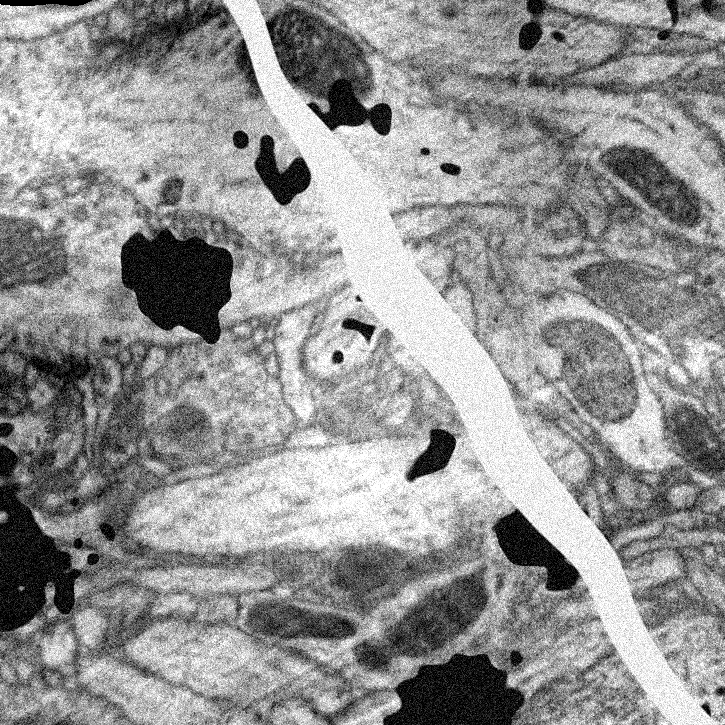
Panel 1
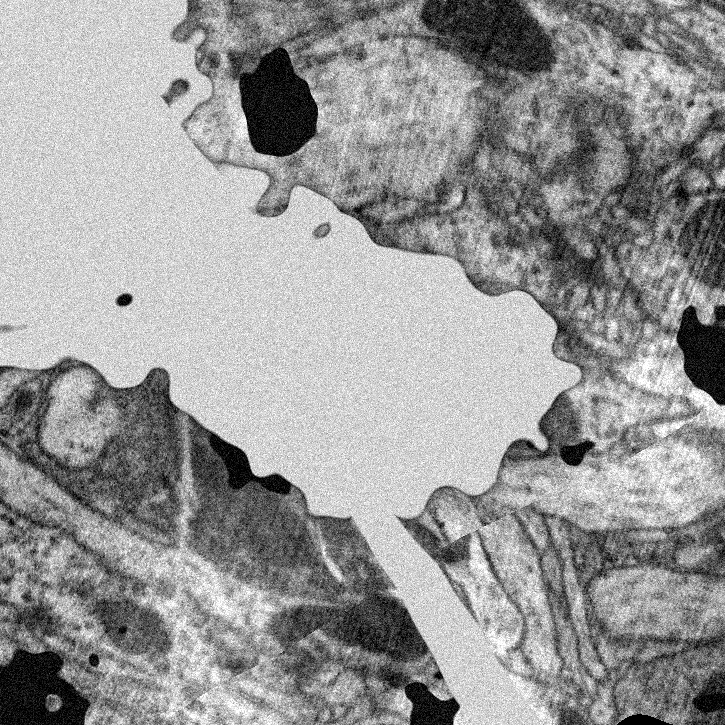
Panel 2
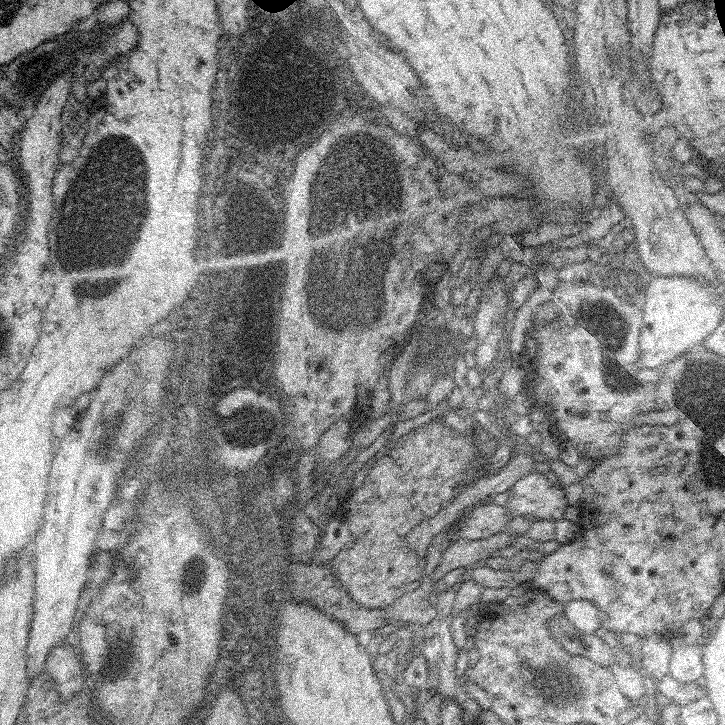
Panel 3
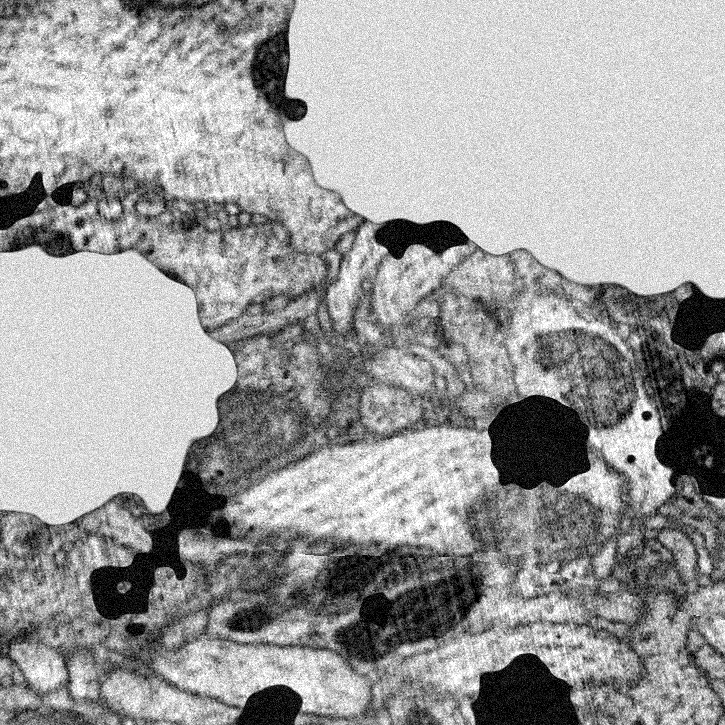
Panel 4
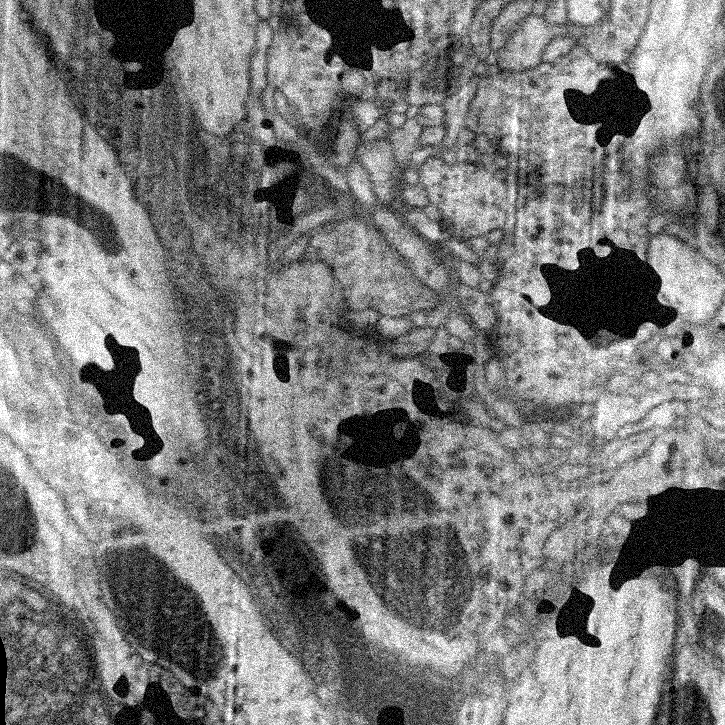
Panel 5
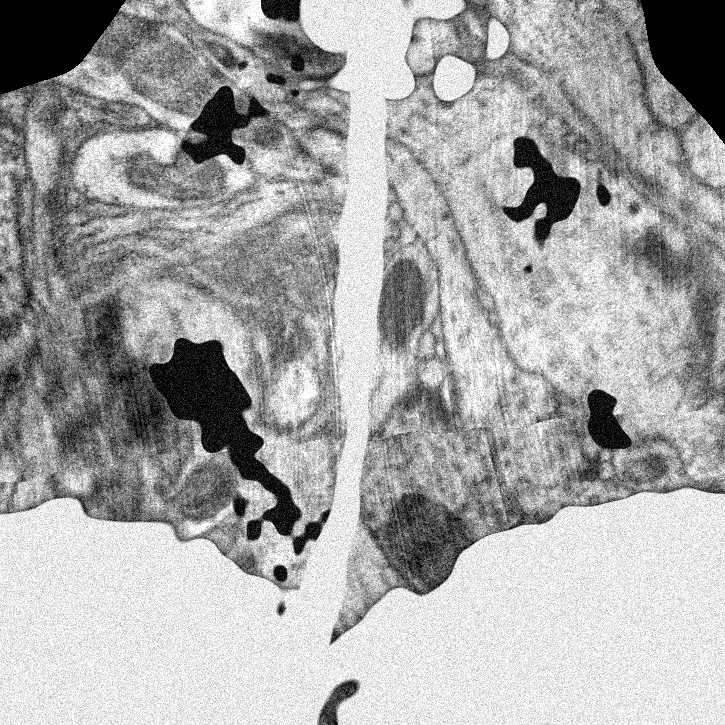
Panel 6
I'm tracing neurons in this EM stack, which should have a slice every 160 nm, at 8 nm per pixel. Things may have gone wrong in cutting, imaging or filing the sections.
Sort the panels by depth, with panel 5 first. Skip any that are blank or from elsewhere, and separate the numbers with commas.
5, 3, 2, 6, 1, 4

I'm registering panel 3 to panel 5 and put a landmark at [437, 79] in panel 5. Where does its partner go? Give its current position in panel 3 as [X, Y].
[546, 619]

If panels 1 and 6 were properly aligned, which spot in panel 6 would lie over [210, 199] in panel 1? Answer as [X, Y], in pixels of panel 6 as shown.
[576, 404]

